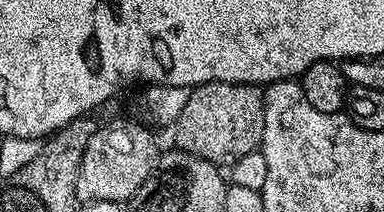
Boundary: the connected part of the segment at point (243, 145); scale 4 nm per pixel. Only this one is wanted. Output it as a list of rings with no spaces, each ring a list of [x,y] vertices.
[[[201,83],[191,90],[188,105],[172,128],[181,150],[215,165],[233,165],[240,157],[259,150],[264,133],[263,88],[253,83]]]

